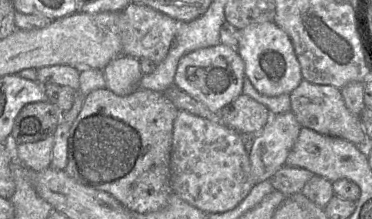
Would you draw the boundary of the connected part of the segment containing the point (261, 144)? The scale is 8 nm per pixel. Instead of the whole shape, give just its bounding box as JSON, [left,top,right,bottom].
[250,112,301,183]

